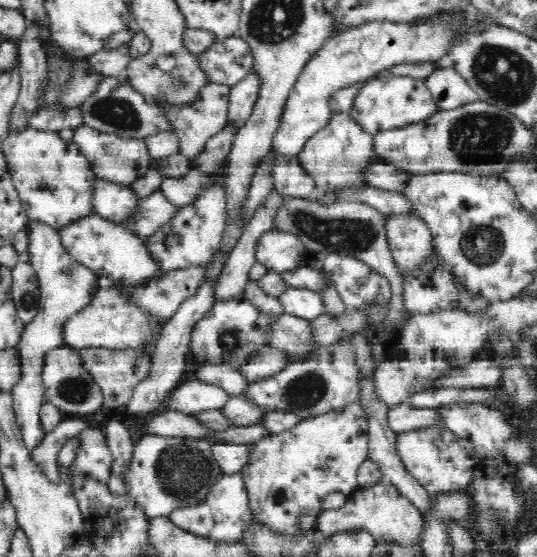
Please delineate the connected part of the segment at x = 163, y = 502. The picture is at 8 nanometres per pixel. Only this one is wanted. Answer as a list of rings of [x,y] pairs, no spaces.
[[[153,434],[144,435],[141,440],[135,443],[135,457],[133,457],[133,465],[129,471],[129,487],[128,493],[137,500],[137,504],[141,504],[147,515],[153,519],[157,517],[167,517],[173,515],[179,509],[187,509],[187,507],[199,507],[203,501],[207,501],[209,491],[213,489],[213,485],[219,483],[219,479],[223,477],[223,468],[213,457],[213,444],[208,441],[187,438],[168,438],[165,436],[154,436]]]

